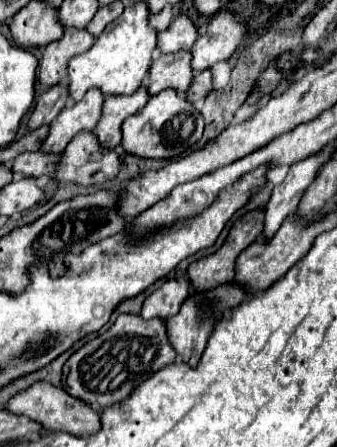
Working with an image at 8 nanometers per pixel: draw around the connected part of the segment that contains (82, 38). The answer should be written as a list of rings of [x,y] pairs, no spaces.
[[[68,27],[62,39],[46,45],[38,67],[38,81],[46,87],[56,83],[68,83],[68,59],[88,51],[94,41],[96,37],[90,35],[86,29]]]

